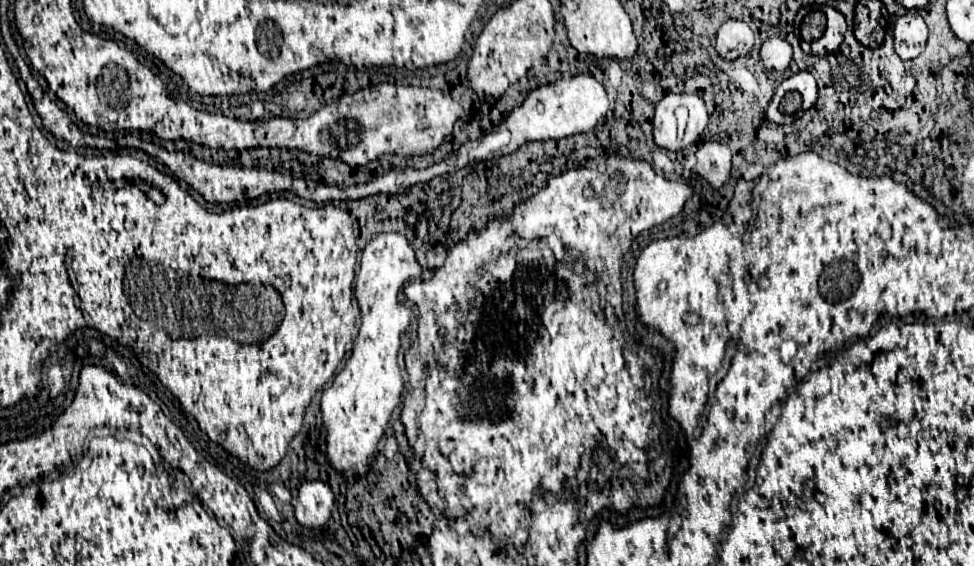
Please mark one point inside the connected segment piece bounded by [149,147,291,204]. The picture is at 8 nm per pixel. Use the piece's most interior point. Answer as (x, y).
(218, 184)

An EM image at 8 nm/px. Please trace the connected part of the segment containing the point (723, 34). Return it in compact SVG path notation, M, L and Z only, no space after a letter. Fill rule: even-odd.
M725 21L717 31L715 49L725 61L735 61L737 57L745 57L753 49L753 31L743 21Z

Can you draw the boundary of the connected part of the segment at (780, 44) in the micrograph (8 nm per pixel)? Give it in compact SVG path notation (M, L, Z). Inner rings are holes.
M769 37L767 41L763 41L759 51L765 69L771 73L783 73L791 63L791 55L793 55L791 45L779 37Z

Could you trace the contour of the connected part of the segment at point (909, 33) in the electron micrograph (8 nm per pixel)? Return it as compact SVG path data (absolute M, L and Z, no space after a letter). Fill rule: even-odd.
M907 13L895 23L895 53L903 59L915 59L927 43L927 25L921 15Z

